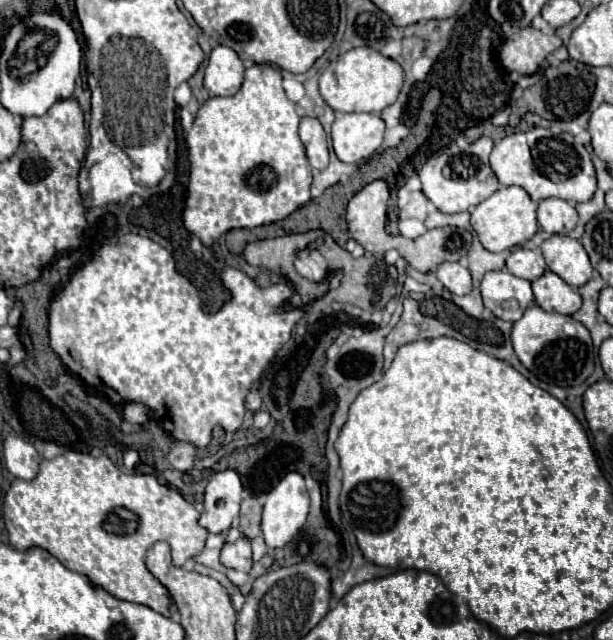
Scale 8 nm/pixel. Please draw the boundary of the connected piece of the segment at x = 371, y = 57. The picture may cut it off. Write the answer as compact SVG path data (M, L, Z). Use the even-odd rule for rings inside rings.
M351 48L333 60L319 78L319 92L335 112L381 112L393 104L403 86L403 68L373 48Z

